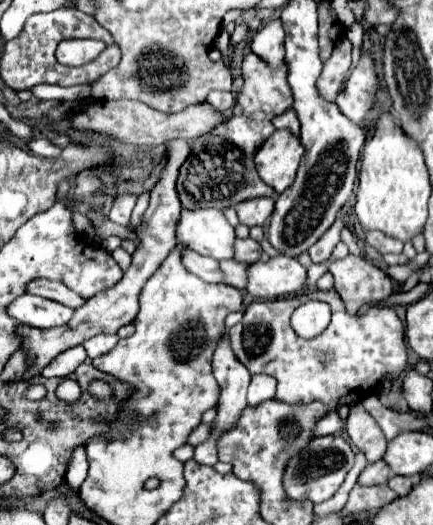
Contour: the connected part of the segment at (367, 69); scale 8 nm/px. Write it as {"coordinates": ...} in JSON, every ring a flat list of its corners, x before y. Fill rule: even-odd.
{"coordinates":[[369,52,361,54,361,60,351,70,349,80,337,96,337,106,355,124,363,122,365,114,375,104,375,94,379,90,379,78,375,72,375,62]]}

